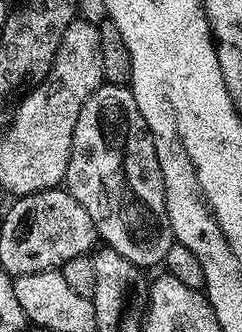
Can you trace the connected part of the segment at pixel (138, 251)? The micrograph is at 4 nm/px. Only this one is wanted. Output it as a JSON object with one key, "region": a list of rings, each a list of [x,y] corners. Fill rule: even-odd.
{"region":[[[107,83],[97,88],[95,92],[81,105],[81,120],[104,119],[107,124],[96,131],[84,130],[81,135],[87,143],[96,143],[95,151],[87,147],[83,156],[78,156],[77,163],[83,168],[79,171],[79,191],[77,198],[79,204],[89,213],[89,217],[95,223],[95,230],[105,238],[106,246],[112,247],[121,257],[133,261],[139,267],[150,269],[164,262],[169,249],[174,245],[175,234],[169,225],[169,213],[165,201],[165,189],[161,177],[161,165],[157,161],[157,149],[153,145],[153,136],[149,125],[145,125],[145,117],[141,117],[141,109],[137,109],[137,101],[133,97],[130,86],[117,83]],[[125,145],[127,147],[127,164],[131,171],[131,191],[129,197],[135,201],[121,203],[123,213],[107,213],[107,207],[101,206],[101,197],[97,197],[95,189],[95,177],[97,168],[102,169],[107,163],[107,147]]]}

